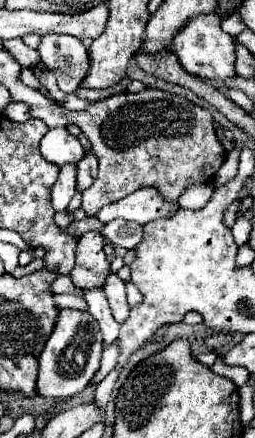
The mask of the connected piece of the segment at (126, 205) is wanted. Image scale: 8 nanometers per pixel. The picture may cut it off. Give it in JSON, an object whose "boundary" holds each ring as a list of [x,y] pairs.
{"boundary":[[[142,189],[138,193],[132,193],[132,197],[124,197],[122,201],[108,205],[96,217],[104,225],[114,219],[128,219],[144,225],[158,217],[172,217],[176,211],[178,205],[166,205],[166,201],[162,201],[158,193],[154,193],[154,189]]]}

